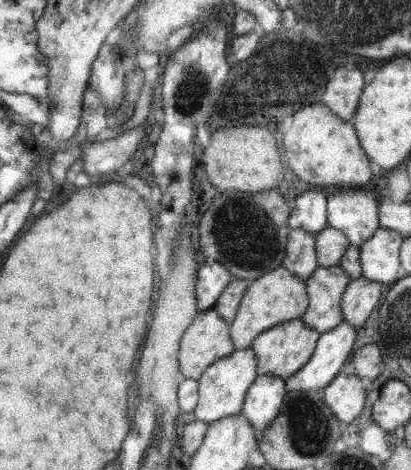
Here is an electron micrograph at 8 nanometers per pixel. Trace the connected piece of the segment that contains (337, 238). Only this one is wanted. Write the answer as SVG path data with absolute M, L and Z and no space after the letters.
M327 226L314 235L317 240L317 262L320 267L336 267L349 248L345 233Z

